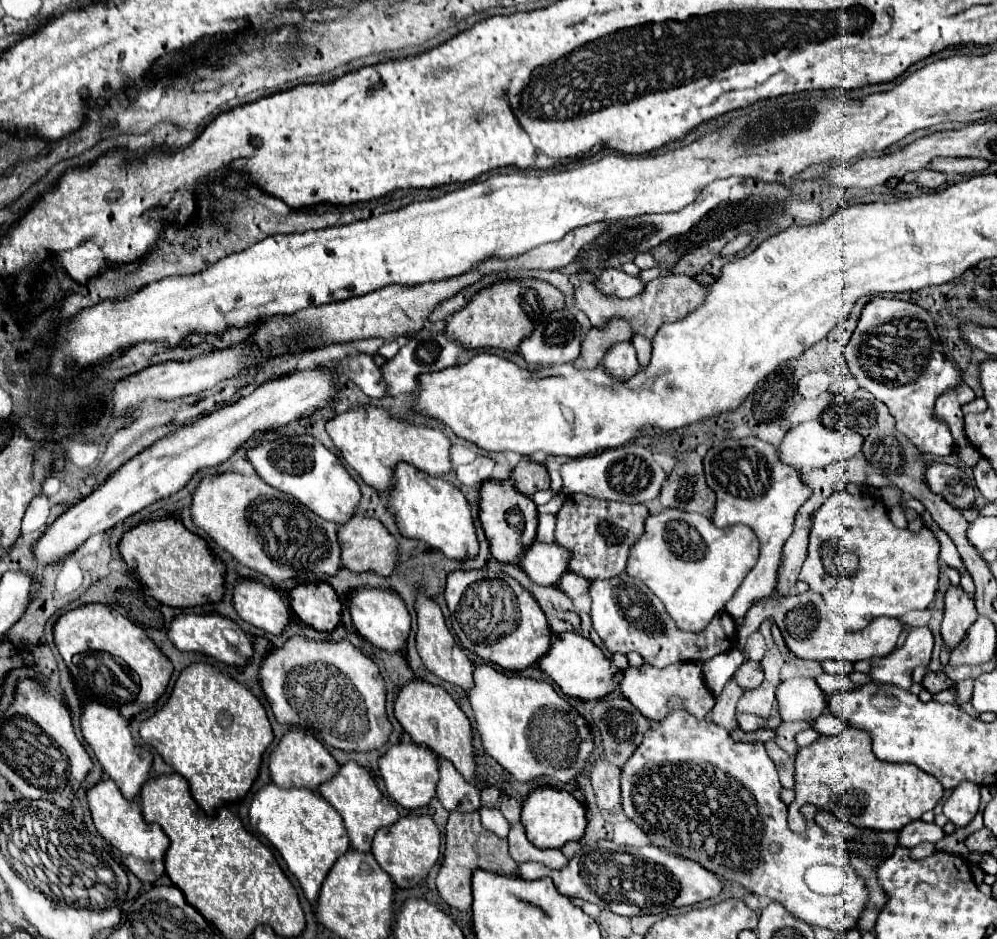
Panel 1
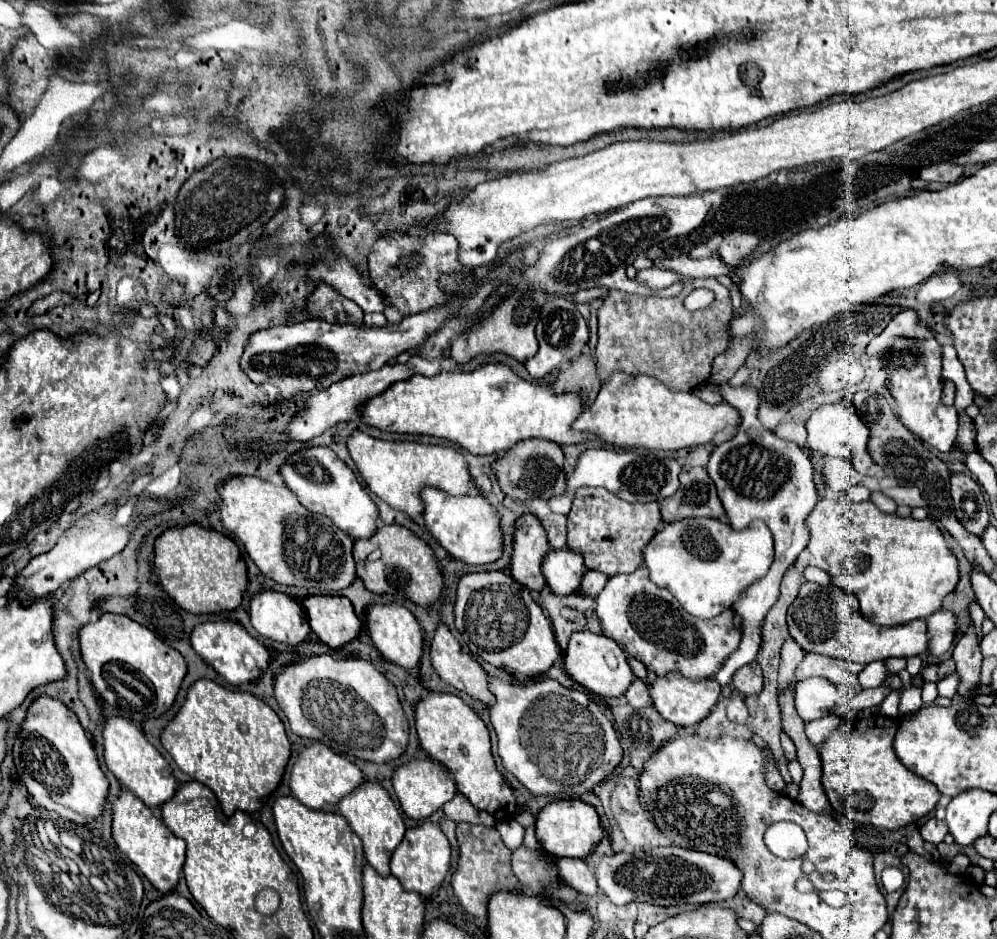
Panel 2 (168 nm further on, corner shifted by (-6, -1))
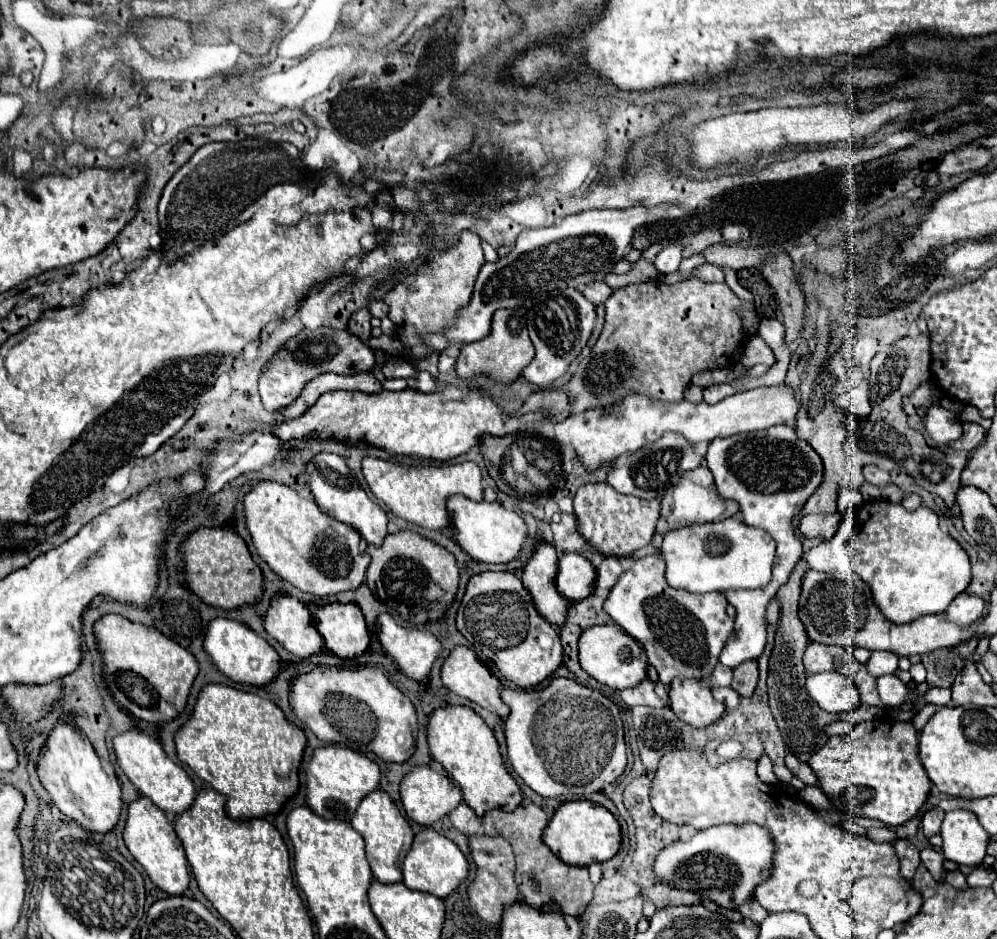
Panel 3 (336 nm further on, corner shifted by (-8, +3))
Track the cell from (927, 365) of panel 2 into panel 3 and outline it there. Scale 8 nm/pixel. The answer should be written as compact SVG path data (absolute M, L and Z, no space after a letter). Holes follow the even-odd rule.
M932 404L924 408L922 420L924 420L926 432L936 444L950 444L962 436L960 420L940 404Z

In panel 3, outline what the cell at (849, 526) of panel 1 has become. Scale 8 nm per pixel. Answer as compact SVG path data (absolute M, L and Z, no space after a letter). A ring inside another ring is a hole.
M884 499L863 505L853 516L841 515L838 524L831 524L831 533L833 528L833 542L843 549L845 559L851 556L851 567L870 586L878 610L894 624L946 612L948 604L968 588L972 574L968 554L940 530L938 514L926 506L908 512L902 504Z

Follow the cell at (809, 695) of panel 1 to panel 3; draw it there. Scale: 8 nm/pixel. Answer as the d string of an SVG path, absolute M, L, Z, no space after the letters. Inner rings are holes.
M840 672L810 674L806 678L810 698L826 712L850 712L860 704L860 692L852 680Z

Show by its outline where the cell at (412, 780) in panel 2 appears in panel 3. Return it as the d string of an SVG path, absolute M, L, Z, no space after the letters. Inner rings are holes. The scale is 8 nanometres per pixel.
M422 764L422 766L414 766L402 778L400 798L402 798L402 804L404 804L404 810L406 810L408 818L412 818L414 822L418 822L422 826L430 826L462 802L462 792L460 792L458 784L452 778L448 778L446 774L440 774L440 772L432 770L430 766Z

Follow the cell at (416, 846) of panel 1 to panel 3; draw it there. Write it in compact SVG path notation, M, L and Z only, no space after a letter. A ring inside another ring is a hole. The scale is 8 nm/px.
M424 828L414 836L414 842L402 864L402 874L404 874L402 882L410 890L420 890L420 892L434 894L438 898L446 898L468 876L468 862L450 838L446 838L434 828Z

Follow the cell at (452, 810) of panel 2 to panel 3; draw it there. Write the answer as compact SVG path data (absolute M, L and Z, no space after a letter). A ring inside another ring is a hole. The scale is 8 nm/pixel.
M460 802L458 808L450 812L450 820L454 828L458 828L466 836L468 834L488 834L488 836L498 834L510 842L510 846L514 848L514 856L516 856L516 884L526 904L538 910L558 908L562 910L562 914L570 914L576 918L582 916L588 902L592 900L594 884L588 878L588 868L564 864L556 854L552 854L542 844L540 836L548 824L548 816L542 808L538 808L536 804L522 804L512 814L502 812L502 810L490 810L482 818L478 818L474 810L470 810L468 804Z

